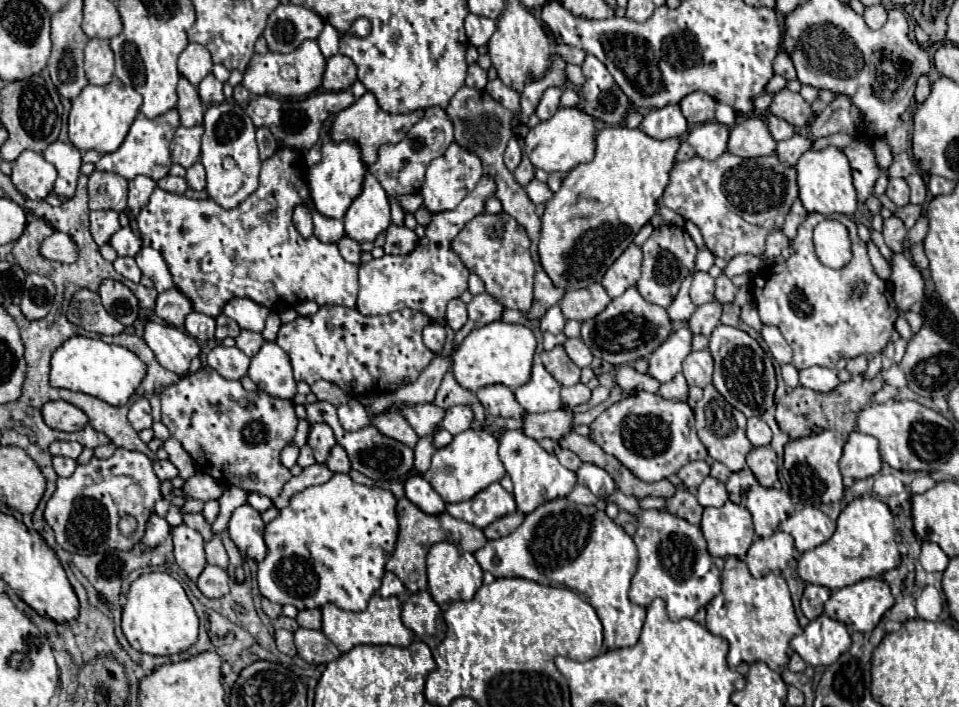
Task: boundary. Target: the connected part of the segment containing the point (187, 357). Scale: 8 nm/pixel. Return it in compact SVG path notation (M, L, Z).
M147 323L143 339L155 353L159 365L181 377L189 373L191 359L199 355L197 341L185 331L171 325Z

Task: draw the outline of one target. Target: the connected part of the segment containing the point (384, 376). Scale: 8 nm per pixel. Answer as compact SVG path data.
M323 307L313 317L297 317L295 321L281 325L275 343L289 355L295 381L305 381L307 385L313 385L315 381L325 379L341 387L351 397L361 397L365 393L385 395L397 391L403 381L411 383L411 379L415 379L415 375L419 375L419 371L427 367L427 359L435 355L433 351L427 351L427 347L423 347L421 339L421 331L429 323L431 319L427 319L427 315L407 309L395 311L391 315L365 317L359 315L359 311L347 307Z

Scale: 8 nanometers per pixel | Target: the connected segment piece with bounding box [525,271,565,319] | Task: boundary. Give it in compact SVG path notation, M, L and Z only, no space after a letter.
M543 271L535 273L535 289L533 289L533 305L525 313L527 319L539 319L551 305L559 303L565 291L559 291L557 287L551 287L551 279L543 275Z

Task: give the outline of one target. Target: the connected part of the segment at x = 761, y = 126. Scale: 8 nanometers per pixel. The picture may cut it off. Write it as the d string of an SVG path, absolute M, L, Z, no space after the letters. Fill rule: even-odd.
M757 117L743 119L743 121L735 123L729 131L727 149L737 157L749 159L749 157L773 155L775 147L777 147L777 143L771 139L767 125Z

